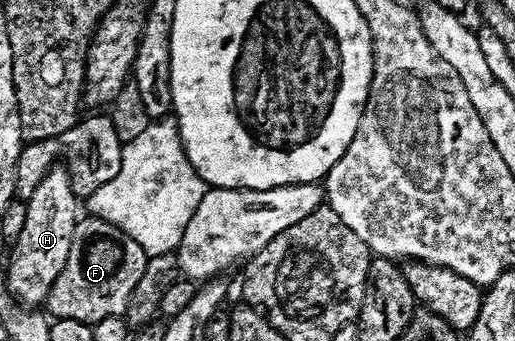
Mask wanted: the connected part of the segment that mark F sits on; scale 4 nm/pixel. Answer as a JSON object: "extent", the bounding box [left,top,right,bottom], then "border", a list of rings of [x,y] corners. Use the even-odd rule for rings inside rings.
{"extent":[46,217,150,324],"border":[[[95,217],[77,218],[74,225],[74,237],[70,241],[70,257],[62,265],[62,273],[54,281],[46,300],[46,311],[52,319],[73,319],[83,323],[95,324],[106,317],[123,316],[130,301],[135,285],[142,278],[142,273],[150,265],[150,258],[143,248],[122,229],[110,221]]]}

